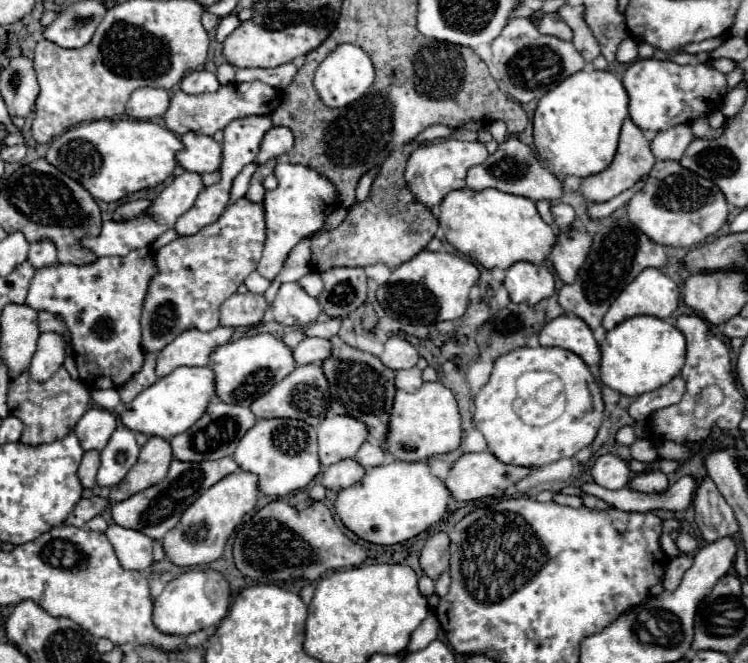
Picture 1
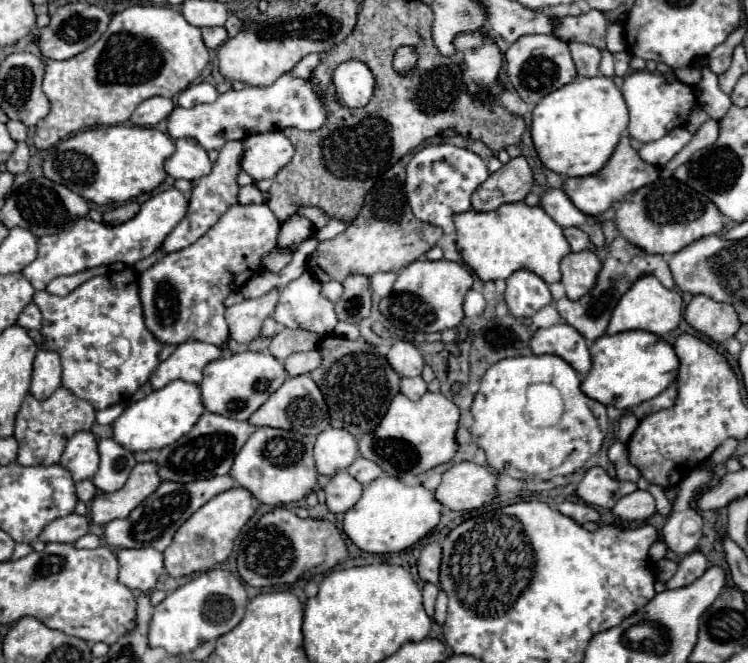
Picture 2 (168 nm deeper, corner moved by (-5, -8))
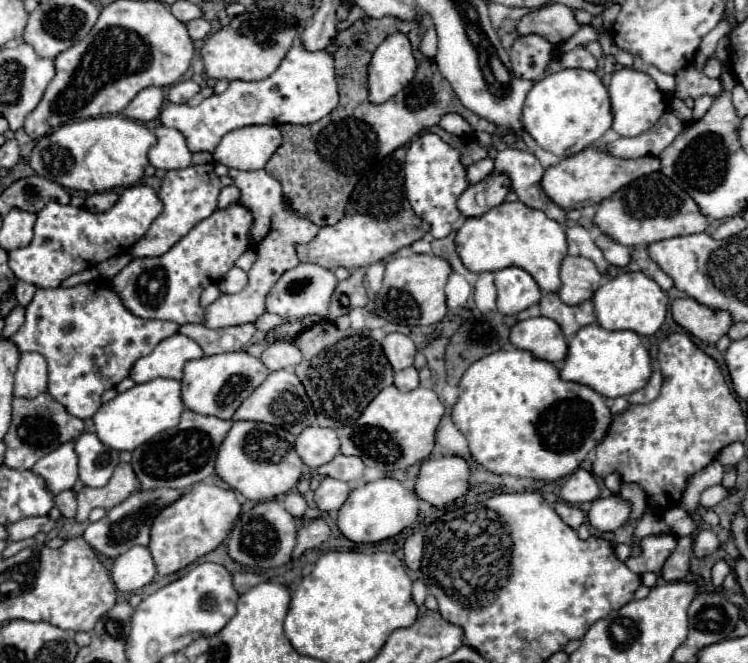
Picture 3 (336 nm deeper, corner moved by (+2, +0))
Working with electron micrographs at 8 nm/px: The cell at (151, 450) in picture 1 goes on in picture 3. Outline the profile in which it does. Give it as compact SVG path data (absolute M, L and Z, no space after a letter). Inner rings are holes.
M119 464L117 470L113 472L111 480L105 486L101 486L101 488L89 488L89 486L79 488L79 494L77 494L79 510L75 514L75 520L85 522L93 508L109 510L109 508L121 504L135 490L139 490L139 482L137 482L137 476L133 474L133 468L129 464Z

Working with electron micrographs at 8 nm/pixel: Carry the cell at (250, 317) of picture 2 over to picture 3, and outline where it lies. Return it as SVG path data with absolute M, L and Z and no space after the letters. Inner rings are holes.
M229 170L229 176L233 178L233 186L239 188L239 204L245 206L253 214L253 226L249 230L249 246L255 250L257 260L253 262L251 270L247 272L247 286L229 296L219 296L211 306L205 308L205 326L207 328L227 328L227 326L237 326L237 324L247 324L247 322L257 322L257 318L265 312L265 296L281 278L281 274L293 266L299 264L295 256L295 246L305 244L315 238L319 232L319 226L315 226L311 220L303 218L297 214L291 206L289 200L283 194L281 182L277 182L271 174L265 170L255 170L255 172L241 172L241 170Z

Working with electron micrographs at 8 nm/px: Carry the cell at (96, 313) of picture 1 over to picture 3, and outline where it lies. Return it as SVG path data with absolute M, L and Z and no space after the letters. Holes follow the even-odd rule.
M103 278L73 288L39 288L27 306L25 324L9 338L19 352L39 352L49 366L47 392L75 418L91 418L101 394L129 376L135 360L147 356L161 340L181 326L165 320L145 320L131 314Z

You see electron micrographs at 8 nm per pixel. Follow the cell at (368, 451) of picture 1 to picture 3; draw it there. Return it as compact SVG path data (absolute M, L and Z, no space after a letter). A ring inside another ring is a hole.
M337 454L331 462L327 462L325 466L319 466L317 470L311 470L311 474L321 474L321 476L331 476L331 478L337 478L337 480L343 480L343 482L351 482L351 480L357 480L361 478L365 470L365 464L361 462L361 458L357 456L343 456L343 454Z

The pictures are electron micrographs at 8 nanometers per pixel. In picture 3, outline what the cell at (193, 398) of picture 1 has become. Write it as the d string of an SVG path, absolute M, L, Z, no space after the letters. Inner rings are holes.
M155 378L145 384L135 384L127 392L117 394L113 400L101 404L93 416L95 434L105 446L117 452L133 452L137 446L145 444L155 434L177 426L183 410L185 406L181 400L181 382L169 378Z

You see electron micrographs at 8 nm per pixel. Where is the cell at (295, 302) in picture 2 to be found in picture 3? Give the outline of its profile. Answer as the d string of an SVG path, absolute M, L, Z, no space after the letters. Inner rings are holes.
M299 264L287 270L271 288L271 292L267 294L267 312L279 314L283 318L301 318L301 316L311 316L311 314L325 318L327 308L329 308L329 298L335 286L337 286L337 278L333 270L317 266L317 264Z

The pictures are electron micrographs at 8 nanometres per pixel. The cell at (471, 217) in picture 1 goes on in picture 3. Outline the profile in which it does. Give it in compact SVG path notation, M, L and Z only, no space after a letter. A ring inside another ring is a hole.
M503 202L481 218L467 218L457 232L455 244L463 266L471 272L495 272L519 266L533 276L541 292L557 292L561 288L559 268L563 256L567 256L565 228L547 218L541 210L527 208L521 202Z

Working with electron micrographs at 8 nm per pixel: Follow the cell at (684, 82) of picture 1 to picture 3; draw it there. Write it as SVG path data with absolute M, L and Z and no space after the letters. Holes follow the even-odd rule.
M621 68L613 72L611 84L609 84L609 98L611 98L611 112L613 112L611 128L619 136L639 136L645 130L649 130L649 126L653 126L663 112L667 112L665 96L661 94L653 78L633 68Z

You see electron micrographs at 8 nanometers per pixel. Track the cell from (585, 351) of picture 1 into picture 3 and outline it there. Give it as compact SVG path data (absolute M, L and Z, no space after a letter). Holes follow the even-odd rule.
M527 318L519 320L509 334L509 340L515 348L527 350L533 358L547 360L547 362L563 362L567 356L567 342L551 318Z

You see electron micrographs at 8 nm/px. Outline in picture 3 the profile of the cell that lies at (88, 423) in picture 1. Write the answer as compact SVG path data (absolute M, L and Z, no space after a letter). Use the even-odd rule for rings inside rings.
M67 442L51 454L43 456L31 470L39 478L45 478L45 486L49 486L49 492L53 496L57 496L63 490L71 490L79 478L73 442Z

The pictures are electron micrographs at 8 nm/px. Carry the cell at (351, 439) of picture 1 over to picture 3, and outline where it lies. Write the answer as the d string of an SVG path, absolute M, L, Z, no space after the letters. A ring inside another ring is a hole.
M309 426L297 436L295 450L303 464L309 468L319 468L339 454L339 438L331 428Z

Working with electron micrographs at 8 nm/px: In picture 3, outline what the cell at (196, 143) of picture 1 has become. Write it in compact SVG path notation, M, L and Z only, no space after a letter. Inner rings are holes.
M157 126L155 136L157 144L147 154L151 166L161 170L179 170L191 166L191 152L179 130Z

